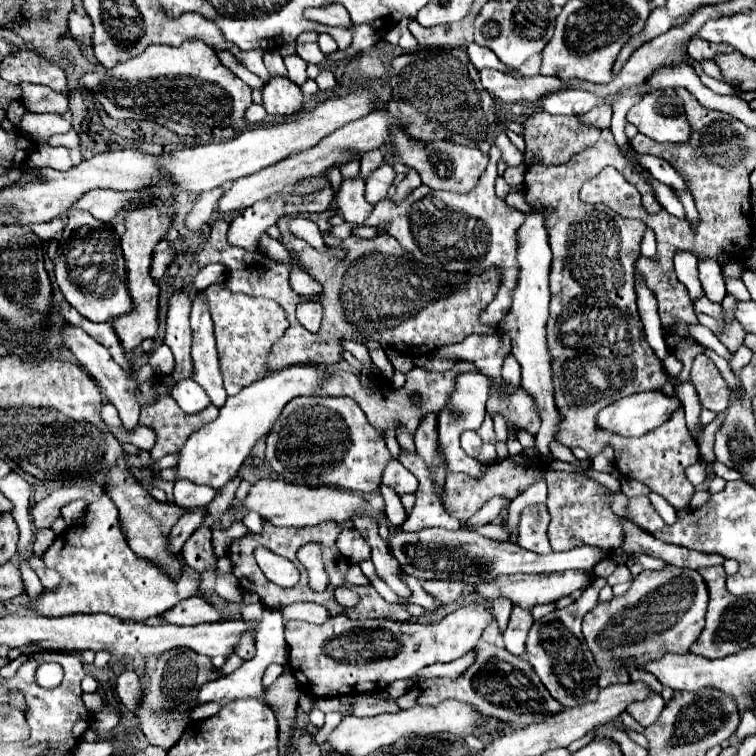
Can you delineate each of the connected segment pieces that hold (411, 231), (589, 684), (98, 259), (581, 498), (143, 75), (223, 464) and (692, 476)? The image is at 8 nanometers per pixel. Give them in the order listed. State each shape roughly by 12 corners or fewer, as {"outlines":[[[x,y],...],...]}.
{"outlines":[[[500,150],[470,192],[418,186],[374,204],[406,252],[442,270],[500,272],[480,314],[498,326],[516,286],[524,214],[494,192]],[[596,578],[536,620],[528,662],[566,708],[598,698],[600,668],[582,636],[606,586]],[[72,210],[54,276],[92,322],[134,308],[120,236]],[[548,472],[548,538],[616,550],[624,532],[606,488]],[[200,40],[148,46],[78,84],[114,120],[234,126],[250,86]],[[290,366],[230,396],[178,452],[176,480],[220,490],[296,396],[328,374]],[[704,460],[686,468],[686,476],[694,486],[700,486],[708,476]]]}

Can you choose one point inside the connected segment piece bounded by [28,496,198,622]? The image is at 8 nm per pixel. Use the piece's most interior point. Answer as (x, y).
(100, 573)

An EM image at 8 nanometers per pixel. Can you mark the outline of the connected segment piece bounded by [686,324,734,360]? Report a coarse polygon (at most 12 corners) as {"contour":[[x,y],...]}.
{"contour":[[690,324],[690,336],[712,348],[718,356],[732,360],[734,354],[716,338],[710,328]]}

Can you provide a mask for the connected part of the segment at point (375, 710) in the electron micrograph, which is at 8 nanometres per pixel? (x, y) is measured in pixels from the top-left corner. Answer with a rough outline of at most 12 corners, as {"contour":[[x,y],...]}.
{"contour":[[360,694],[352,704],[356,716],[398,712],[392,702],[378,700],[378,694]]}

